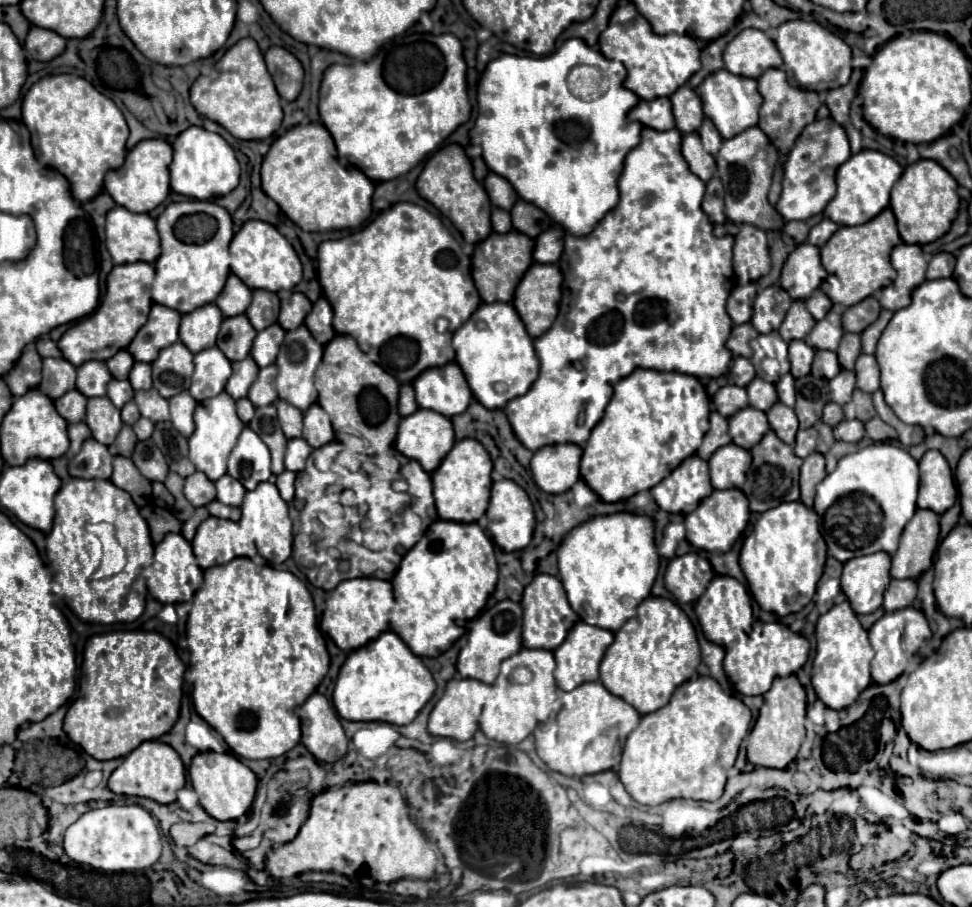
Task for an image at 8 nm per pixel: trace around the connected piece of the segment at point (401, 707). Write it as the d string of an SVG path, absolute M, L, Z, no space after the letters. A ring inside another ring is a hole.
M384 631L378 639L348 655L338 673L332 703L338 715L348 721L384 721L392 725L408 725L428 703L434 689L436 683L422 659L414 655L394 631Z

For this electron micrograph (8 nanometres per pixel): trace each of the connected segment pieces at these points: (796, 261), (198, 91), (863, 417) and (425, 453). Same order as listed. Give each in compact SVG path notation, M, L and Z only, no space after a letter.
M802 243L788 255L782 267L780 285L786 289L786 293L790 293L794 301L798 301L810 297L810 293L818 289L826 277L828 273L820 263L818 247Z
M250 37L232 45L214 65L210 75L200 75L192 83L190 103L200 115L220 123L230 135L244 141L268 139L282 123L282 103L278 91L274 89L274 81L256 41Z
M856 389L852 401L844 407L844 413L846 413L846 419L860 419L862 423L866 423L870 417L876 415L872 405L872 395Z
M418 409L400 421L396 449L432 473L442 463L442 457L454 447L454 441L454 429L448 417L436 411Z

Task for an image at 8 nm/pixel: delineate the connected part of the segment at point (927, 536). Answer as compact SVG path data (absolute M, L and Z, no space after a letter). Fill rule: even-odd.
M918 509L910 525L902 531L898 551L892 555L890 575L894 579L918 579L932 567L932 557L940 535L940 515Z

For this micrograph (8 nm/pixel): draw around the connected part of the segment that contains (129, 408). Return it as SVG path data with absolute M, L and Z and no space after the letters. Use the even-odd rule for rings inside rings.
M134 401L126 403L126 405L122 407L122 421L124 421L126 425L134 425L138 419L140 419L140 411L138 411L136 403L134 403Z

